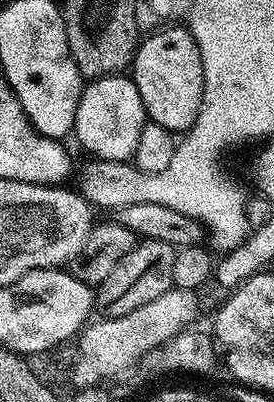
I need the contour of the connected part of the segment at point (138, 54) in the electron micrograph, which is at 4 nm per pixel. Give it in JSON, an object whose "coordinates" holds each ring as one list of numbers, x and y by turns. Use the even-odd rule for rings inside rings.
{"coordinates":[[163,27,144,36,135,51,134,69,133,79,137,83,137,91,141,91,141,103,145,103,148,118,170,133,186,134,201,111,205,83,201,51,190,28]]}

